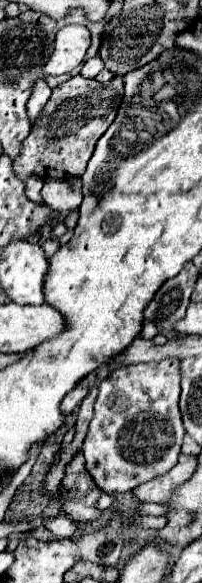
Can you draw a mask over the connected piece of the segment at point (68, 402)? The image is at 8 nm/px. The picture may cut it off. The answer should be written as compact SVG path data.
M87 386L76 387L69 391L60 404L63 415L67 417L72 414L75 407L82 402L88 393L89 387Z

